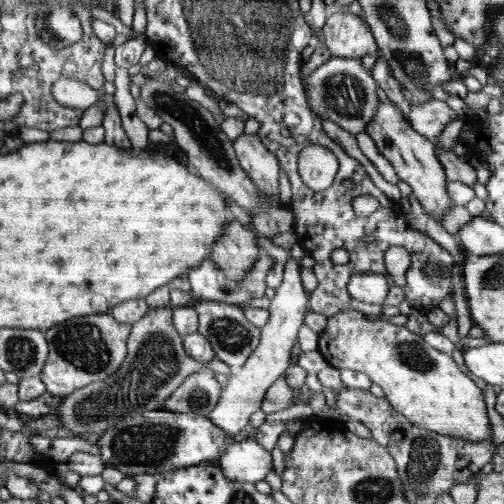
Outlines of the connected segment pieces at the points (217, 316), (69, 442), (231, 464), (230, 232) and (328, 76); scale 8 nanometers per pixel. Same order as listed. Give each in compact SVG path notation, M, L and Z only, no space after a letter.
M209 299L195 300L192 306L198 313L198 332L211 341L219 360L232 368L239 368L246 363L260 342L261 328L245 317L243 308Z
M39 434L30 438L30 444L36 448L44 458L66 465L68 458L78 451L92 455L100 455L97 443L91 444L88 439L78 436L67 438L48 438Z
M250 437L228 445L217 465L232 481L257 483L272 470L272 460L272 454Z
M229 218L224 234L218 240L220 246L212 252L211 259L232 282L241 282L259 260L260 250L255 235L238 220Z
M331 57L325 64L318 66L310 76L303 80L305 91L308 92L308 104L310 110L314 110L318 114L320 120L332 120L336 122L340 128L344 128L350 134L360 134L366 132L368 122L372 122L372 118L376 116L376 106L380 104L380 94L383 93L376 84L373 76L368 74L368 70L362 65L361 59Z

